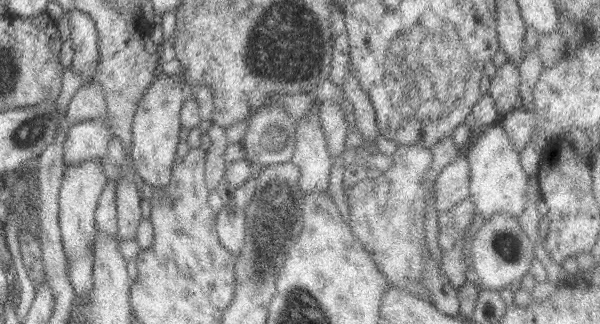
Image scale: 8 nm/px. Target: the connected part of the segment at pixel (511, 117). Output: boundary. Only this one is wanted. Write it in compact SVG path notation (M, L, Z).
M527 109L509 110L500 115L498 123L518 152L530 143L534 126L531 111Z

